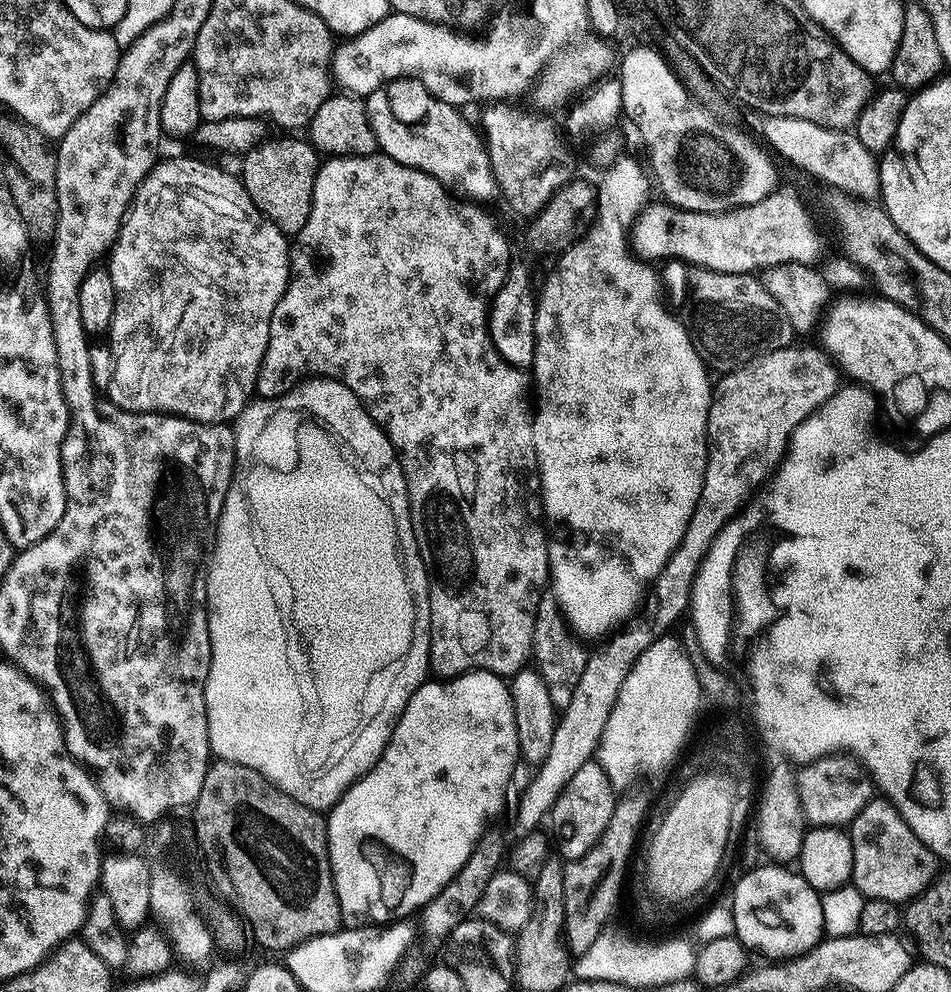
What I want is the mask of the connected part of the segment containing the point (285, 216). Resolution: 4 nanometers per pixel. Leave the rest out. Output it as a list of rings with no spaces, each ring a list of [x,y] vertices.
[[[280,135],[284,136],[277,140],[261,139],[249,152],[243,153],[244,165],[238,175],[244,181],[244,189],[250,194],[256,211],[264,213],[280,232],[295,234],[306,226],[306,218],[310,218],[318,152],[307,139],[295,140],[292,137],[295,135]]]

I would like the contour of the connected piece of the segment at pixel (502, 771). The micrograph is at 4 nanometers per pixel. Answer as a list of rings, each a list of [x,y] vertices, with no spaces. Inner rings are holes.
[[[477,670],[474,672],[464,672],[461,676],[454,676],[447,680],[444,678],[432,678],[423,684],[418,690],[414,690],[414,694],[410,698],[410,702],[406,702],[406,710],[402,710],[402,714],[396,719],[394,730],[390,734],[390,742],[384,747],[384,752],[378,758],[378,762],[370,769],[366,775],[358,782],[354,782],[346,790],[346,794],[342,794],[340,801],[334,805],[327,813],[328,822],[328,857],[330,858],[330,866],[332,867],[332,881],[334,882],[334,890],[336,891],[336,906],[340,910],[340,919],[345,925],[352,926],[360,922],[367,922],[372,926],[387,926],[397,920],[411,917],[411,912],[419,913],[425,904],[429,904],[439,892],[446,887],[451,880],[458,874],[458,870],[462,870],[462,866],[466,862],[466,858],[470,858],[470,850],[474,850],[474,846],[478,842],[478,838],[489,827],[488,819],[496,816],[504,808],[504,795],[508,792],[508,783],[512,780],[512,775],[516,772],[516,763],[521,763],[522,757],[520,747],[518,746],[518,726],[514,722],[514,706],[512,705],[512,693],[509,685],[506,683],[505,677],[495,676],[492,672]]]

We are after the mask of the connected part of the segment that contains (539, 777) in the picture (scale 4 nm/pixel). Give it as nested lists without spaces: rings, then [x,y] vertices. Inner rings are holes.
[[[789,346],[760,356],[734,372],[723,373],[715,381],[712,405],[708,411],[708,461],[702,494],[694,506],[694,514],[686,526],[682,542],[654,577],[656,589],[648,604],[652,616],[645,620],[639,616],[627,619],[622,627],[615,629],[605,639],[607,642],[600,650],[594,650],[589,655],[570,705],[561,711],[557,719],[550,751],[537,767],[536,777],[529,782],[518,802],[514,824],[508,829],[511,841],[521,840],[537,831],[543,818],[545,821],[551,813],[566,782],[570,782],[570,778],[595,757],[610,710],[629,669],[644,649],[665,635],[671,629],[668,627],[683,612],[685,615],[689,611],[692,583],[700,563],[708,553],[708,547],[729,520],[755,497],[752,495],[756,488],[763,489],[772,479],[788,451],[790,437],[795,429],[841,387],[841,369],[823,347],[796,347]]]

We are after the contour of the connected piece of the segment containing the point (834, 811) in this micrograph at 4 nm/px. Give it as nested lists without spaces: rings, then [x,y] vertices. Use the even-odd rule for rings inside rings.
[[[833,754],[810,761],[799,769],[797,787],[805,821],[817,828],[851,825],[853,818],[874,798],[874,785],[868,769],[851,754]]]

